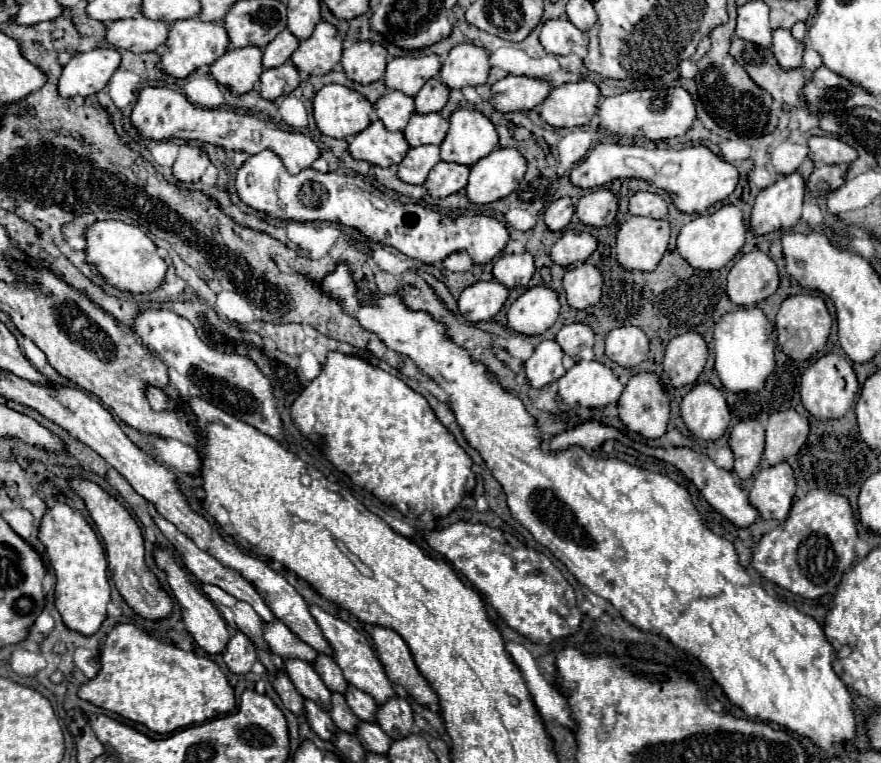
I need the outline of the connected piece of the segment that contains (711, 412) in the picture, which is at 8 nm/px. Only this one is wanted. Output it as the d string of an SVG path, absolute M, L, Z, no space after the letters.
M700 383L692 387L684 395L680 413L688 429L704 441L722 437L730 423L726 395L722 389L710 383Z

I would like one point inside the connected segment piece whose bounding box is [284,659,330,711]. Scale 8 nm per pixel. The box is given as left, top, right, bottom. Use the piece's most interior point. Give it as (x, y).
(305, 679)

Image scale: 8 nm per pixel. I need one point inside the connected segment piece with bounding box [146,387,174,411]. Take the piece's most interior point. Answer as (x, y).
(157, 398)

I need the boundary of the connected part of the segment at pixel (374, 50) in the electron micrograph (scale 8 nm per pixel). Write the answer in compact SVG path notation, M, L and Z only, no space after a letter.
M356 41L344 49L342 67L352 81L362 85L374 83L384 77L388 51L378 41Z

